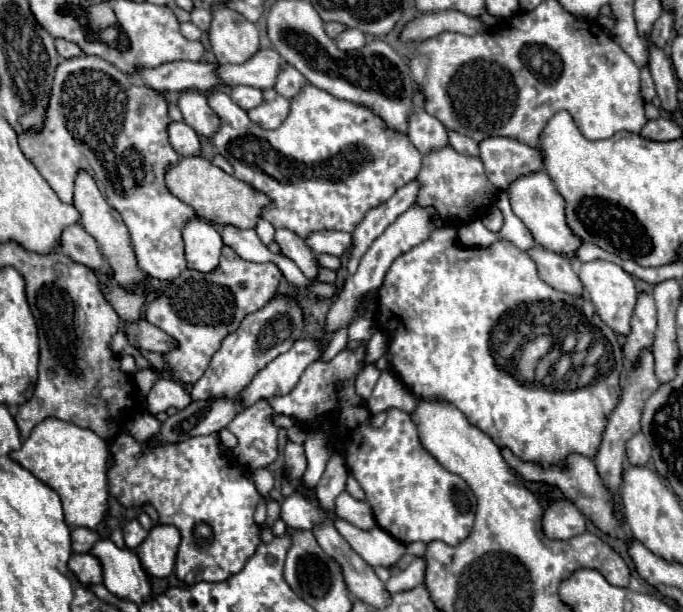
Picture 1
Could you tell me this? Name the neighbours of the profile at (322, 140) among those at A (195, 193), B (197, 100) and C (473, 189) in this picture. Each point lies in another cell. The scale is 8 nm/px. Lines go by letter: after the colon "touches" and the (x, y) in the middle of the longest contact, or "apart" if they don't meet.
A: touches (255, 189)
B: touches (214, 114)
C: touches (421, 166)

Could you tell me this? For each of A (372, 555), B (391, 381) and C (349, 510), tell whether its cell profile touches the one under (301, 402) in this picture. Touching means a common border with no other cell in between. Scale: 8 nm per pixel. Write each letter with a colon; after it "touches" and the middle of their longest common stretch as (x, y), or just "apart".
A: touches (390, 535)
B: touches (400, 409)
C: touches (371, 511)

